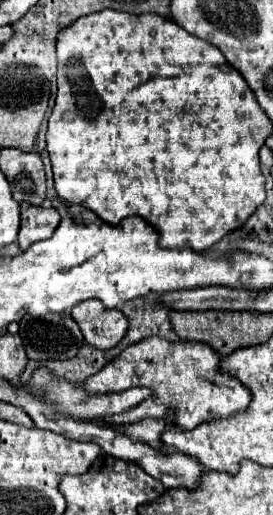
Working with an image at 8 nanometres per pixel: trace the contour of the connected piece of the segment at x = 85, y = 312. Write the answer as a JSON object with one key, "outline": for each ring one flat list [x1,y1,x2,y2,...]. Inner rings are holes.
{"outline":[[97,300,77,304,71,316,81,326,85,342,99,350,117,346,129,328,129,322,121,310,109,310]]}

